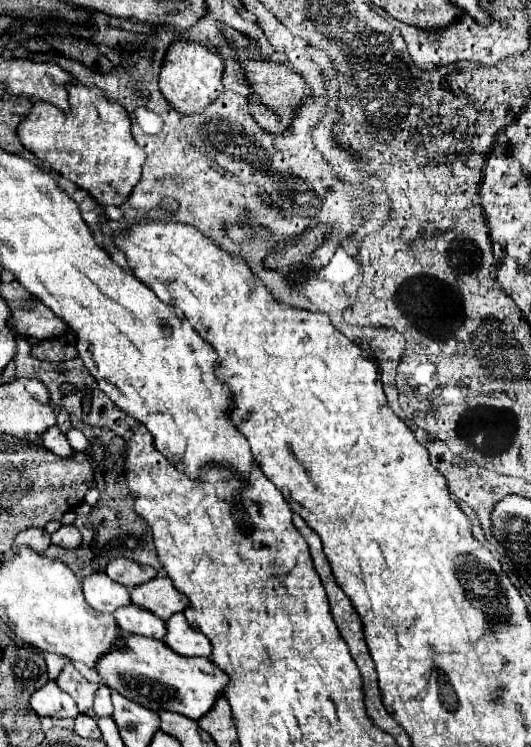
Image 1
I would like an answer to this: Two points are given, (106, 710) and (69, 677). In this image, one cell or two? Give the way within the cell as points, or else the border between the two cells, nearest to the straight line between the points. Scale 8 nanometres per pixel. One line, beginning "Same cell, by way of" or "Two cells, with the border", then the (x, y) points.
Two cells, with the border (95, 717), (95, 712), (93, 709), (94, 696), (96, 695), (98, 688), (106, 684)

